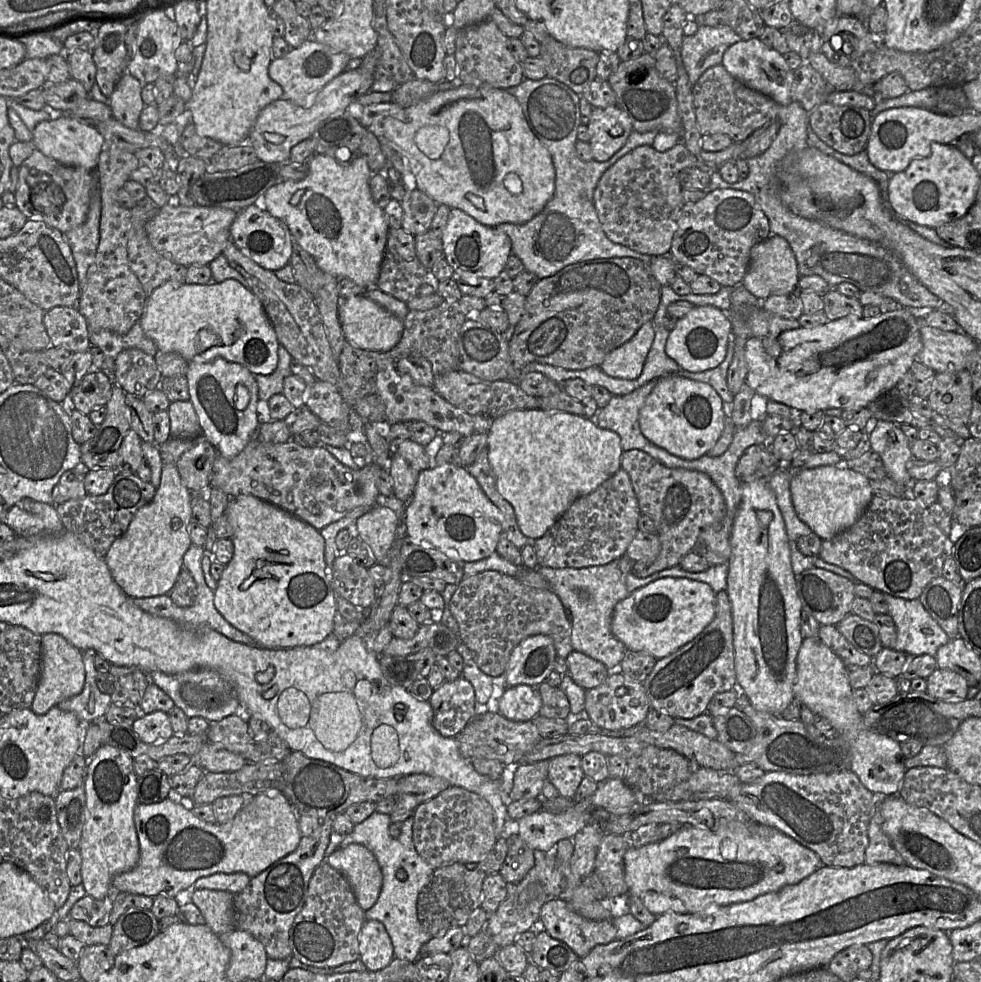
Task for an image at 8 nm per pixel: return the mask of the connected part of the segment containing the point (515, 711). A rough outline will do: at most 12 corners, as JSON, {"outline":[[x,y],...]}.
{"outline":[[537,685],[505,687],[497,713],[524,722],[538,716]]}

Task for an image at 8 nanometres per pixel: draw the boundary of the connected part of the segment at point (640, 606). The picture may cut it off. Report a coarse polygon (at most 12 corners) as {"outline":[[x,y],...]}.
{"outline":[[664,577],[629,593],[611,631],[664,658],[716,613],[705,582]]}

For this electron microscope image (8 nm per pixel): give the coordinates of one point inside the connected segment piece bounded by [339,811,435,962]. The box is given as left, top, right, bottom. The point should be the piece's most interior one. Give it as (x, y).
(405, 873)

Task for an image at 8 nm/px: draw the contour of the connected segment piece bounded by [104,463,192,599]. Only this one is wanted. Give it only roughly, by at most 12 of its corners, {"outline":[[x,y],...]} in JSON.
{"outline":[[164,463],[104,557],[134,599],[169,595],[192,545],[191,490]]}

